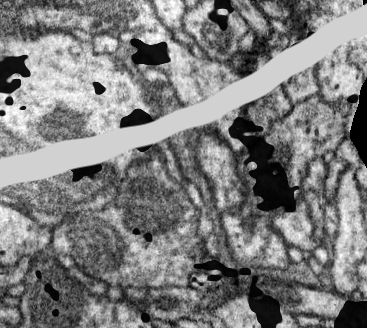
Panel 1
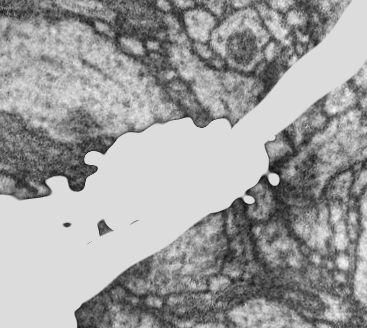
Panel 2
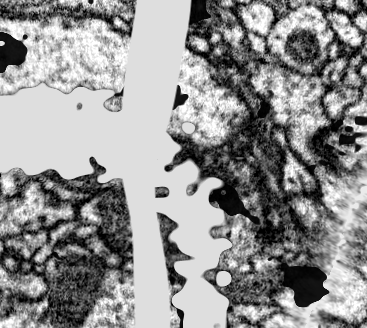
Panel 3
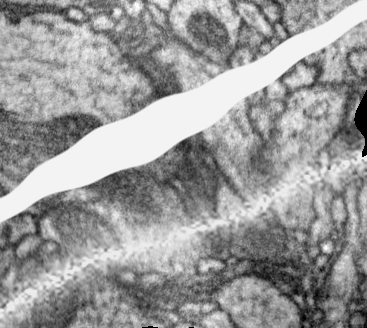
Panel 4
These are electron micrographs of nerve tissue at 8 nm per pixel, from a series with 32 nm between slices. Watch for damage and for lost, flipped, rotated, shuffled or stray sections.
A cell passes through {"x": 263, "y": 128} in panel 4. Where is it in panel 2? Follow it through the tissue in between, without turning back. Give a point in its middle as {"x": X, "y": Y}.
{"x": 303, "y": 124}

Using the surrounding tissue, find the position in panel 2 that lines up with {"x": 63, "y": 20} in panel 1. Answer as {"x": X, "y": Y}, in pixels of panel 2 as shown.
{"x": 82, "y": 7}

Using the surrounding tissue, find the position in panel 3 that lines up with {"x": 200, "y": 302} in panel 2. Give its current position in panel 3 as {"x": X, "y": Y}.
{"x": 242, "y": 282}

